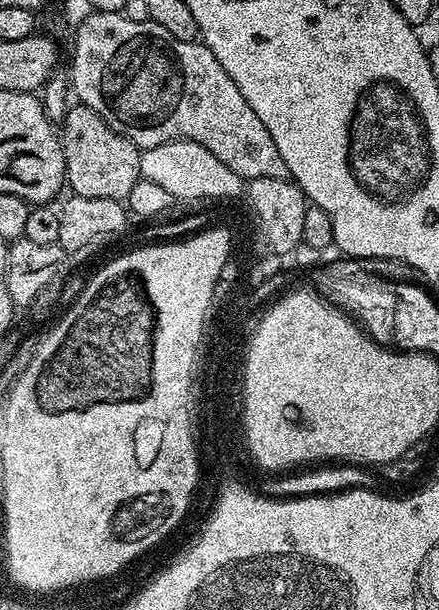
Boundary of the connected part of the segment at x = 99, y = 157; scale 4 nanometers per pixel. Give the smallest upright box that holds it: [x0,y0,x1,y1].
[61,105,141,201]

